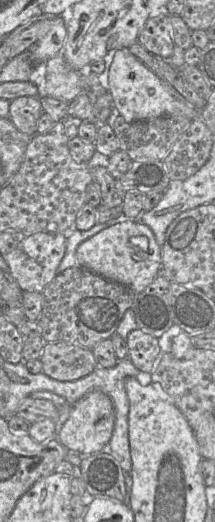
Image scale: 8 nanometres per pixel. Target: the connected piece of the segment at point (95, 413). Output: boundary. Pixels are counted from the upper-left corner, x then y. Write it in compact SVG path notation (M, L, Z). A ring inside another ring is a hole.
M91 391L72 405L68 420L55 437L66 449L86 456L107 448L114 425L115 410L111 398L101 391Z

